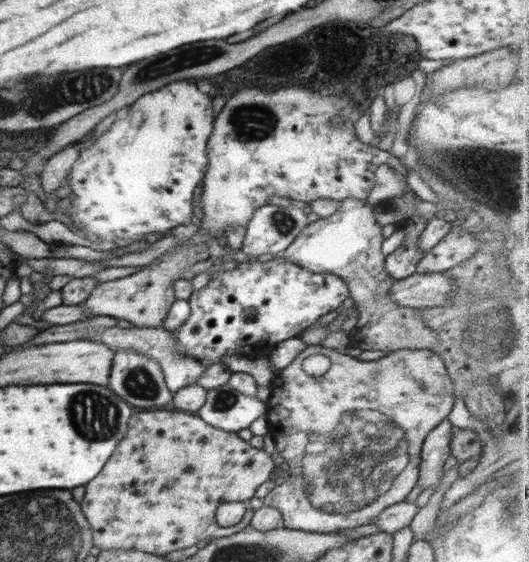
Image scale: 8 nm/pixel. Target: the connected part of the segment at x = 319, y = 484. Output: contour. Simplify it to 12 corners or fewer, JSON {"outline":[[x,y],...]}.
{"outline":[[310,345],[271,382],[292,530],[373,524],[454,385],[435,350]]}

